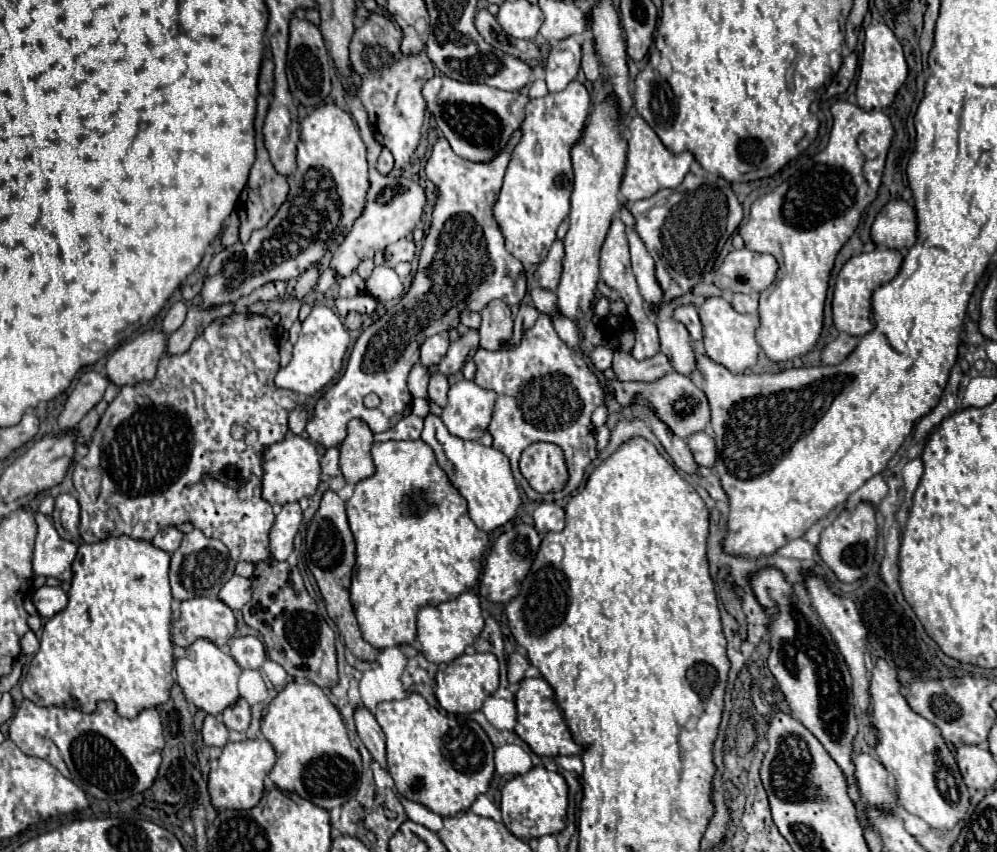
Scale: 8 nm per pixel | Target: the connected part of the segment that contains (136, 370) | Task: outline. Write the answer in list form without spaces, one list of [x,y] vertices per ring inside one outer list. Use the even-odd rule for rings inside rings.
[[[145,330],[131,342],[121,344],[107,360],[105,374],[119,388],[153,380],[157,364],[167,350],[167,336],[161,330]]]

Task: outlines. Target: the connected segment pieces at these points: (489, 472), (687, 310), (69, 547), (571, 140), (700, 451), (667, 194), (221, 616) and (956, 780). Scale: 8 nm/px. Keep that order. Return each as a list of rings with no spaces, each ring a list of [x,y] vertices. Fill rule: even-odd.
[[[429,414],[425,418],[425,430],[423,430],[423,440],[433,440],[433,436],[441,442],[445,456],[449,458],[455,474],[451,476],[453,486],[463,494],[463,498],[469,504],[469,514],[471,520],[477,524],[479,530],[483,532],[493,532],[495,528],[507,524],[517,516],[517,510],[521,506],[521,494],[515,486],[511,466],[505,454],[501,454],[495,448],[487,448],[477,440],[461,440],[455,438],[447,432],[445,424],[441,422],[439,416]]]
[[[691,304],[679,306],[679,308],[675,308],[673,316],[675,316],[677,320],[681,320],[681,322],[691,330],[691,338],[693,338],[695,342],[703,338],[703,332],[701,332],[701,320],[699,320],[699,316],[697,316],[697,308],[695,308],[695,306],[691,306]]]
[[[37,514],[37,540],[33,552],[33,574],[45,578],[57,578],[59,582],[69,582],[73,576],[71,564],[77,556],[77,544],[71,540],[63,540],[51,518]]]
[[[573,80],[561,92],[549,92],[543,98],[531,98],[529,104],[525,106],[523,136],[521,136],[521,142],[517,144],[517,150],[511,152],[503,188],[501,188],[499,200],[495,202],[495,208],[493,208],[495,220],[501,226],[501,232],[505,236],[507,250],[523,264],[537,266],[539,262],[545,260],[545,256],[557,236],[559,224],[569,216],[569,196],[573,190],[571,148],[575,146],[575,142],[581,140],[587,118],[589,118],[589,94],[587,94],[587,88],[577,80]]]
[[[697,432],[697,434],[691,434],[687,438],[687,444],[689,444],[689,448],[691,448],[693,458],[695,458],[697,464],[707,466],[707,468],[715,466],[717,450],[715,450],[715,440],[711,436],[707,436],[705,432]]]
[[[687,174],[679,188],[659,190],[651,198],[629,204],[637,220],[637,232],[655,260],[657,280],[665,290],[665,302],[687,294],[703,278],[703,268],[713,262],[727,238],[743,220],[743,208],[725,180]]]
[[[191,598],[183,600],[173,612],[173,642],[177,646],[191,646],[197,638],[207,638],[217,646],[223,646],[233,638],[237,620],[233,610],[219,598]]]
[[[877,660],[877,666],[873,668],[869,692],[869,722],[873,726],[875,738],[879,732],[879,744],[875,744],[875,752],[887,772],[893,772],[903,808],[909,814],[925,820],[933,830],[951,830],[959,820],[963,820],[969,810],[969,790],[959,774],[955,754],[947,748],[935,724],[909,708],[907,700],[899,692],[897,674],[885,660]]]

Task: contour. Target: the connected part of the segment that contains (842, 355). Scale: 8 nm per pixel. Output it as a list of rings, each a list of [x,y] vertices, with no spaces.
[[[841,332],[833,342],[829,342],[825,346],[825,350],[821,354],[823,364],[841,364],[855,350],[857,344],[859,344],[859,338],[857,336],[851,336],[851,334]]]

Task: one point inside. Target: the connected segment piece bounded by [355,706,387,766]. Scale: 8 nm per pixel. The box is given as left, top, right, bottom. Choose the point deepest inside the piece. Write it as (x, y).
(371, 735)

